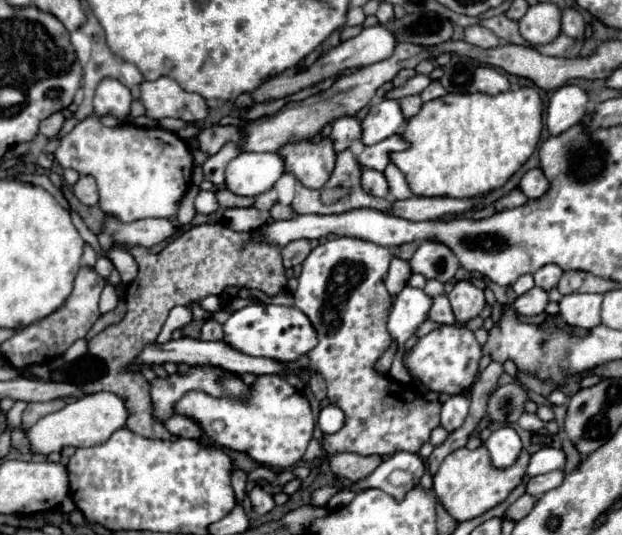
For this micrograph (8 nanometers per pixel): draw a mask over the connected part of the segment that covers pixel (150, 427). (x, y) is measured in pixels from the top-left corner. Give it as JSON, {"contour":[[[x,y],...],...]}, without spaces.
{"contour":[[[221,223],[191,227],[159,253],[151,253],[147,247],[127,247],[127,251],[135,257],[139,275],[133,283],[127,285],[125,317],[89,341],[89,353],[107,363],[107,375],[99,381],[93,381],[91,385],[85,385],[83,391],[111,391],[119,395],[125,401],[129,413],[127,429],[149,439],[171,439],[171,433],[167,433],[167,429],[163,429],[163,425],[153,419],[149,381],[143,377],[143,373],[127,369],[127,365],[135,365],[143,345],[155,343],[169,311],[177,305],[187,307],[191,303],[201,303],[201,299],[209,295],[221,295],[227,287],[259,289],[265,295],[275,297],[287,287],[283,257],[277,245],[257,241],[251,231],[237,233]]]}

